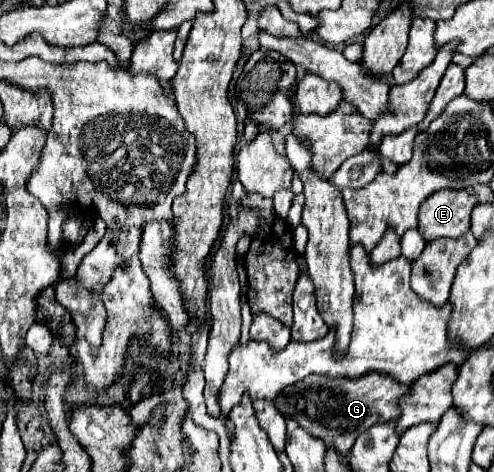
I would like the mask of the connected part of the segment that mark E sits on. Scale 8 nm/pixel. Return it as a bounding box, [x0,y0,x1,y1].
[418,190,474,242]

